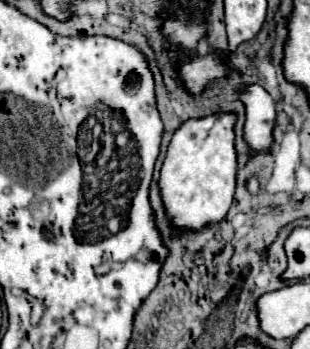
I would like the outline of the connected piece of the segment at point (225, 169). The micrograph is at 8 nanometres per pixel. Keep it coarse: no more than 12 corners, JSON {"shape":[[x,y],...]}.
{"shape":[[232,111],[186,119],[160,171],[172,225],[222,221],[238,173]]}

